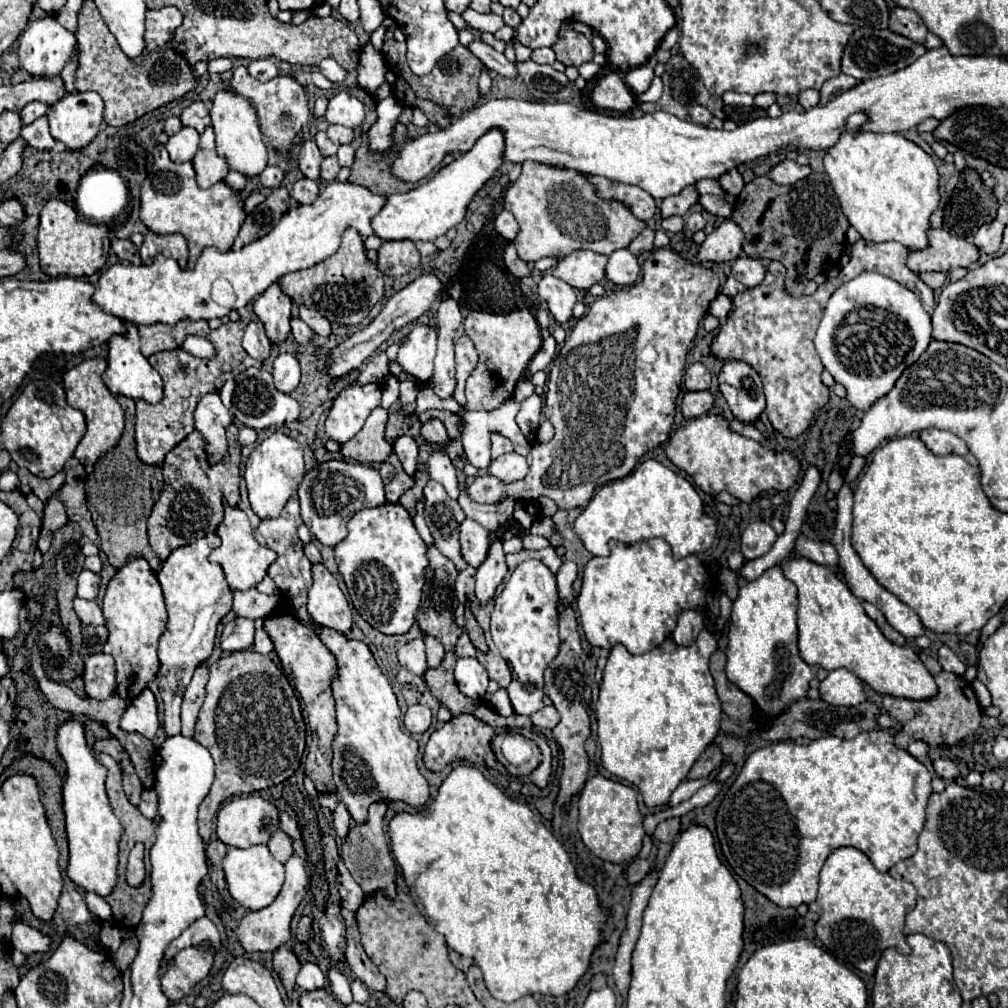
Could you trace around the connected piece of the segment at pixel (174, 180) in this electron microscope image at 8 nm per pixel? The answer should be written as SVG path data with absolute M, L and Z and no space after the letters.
M163 144L153 148L153 160L153 170L141 186L141 222L155 234L183 234L189 242L189 268L195 266L197 256L207 246L215 246L221 252L227 252L247 218L241 194L225 182L217 182L215 186L201 190L195 182L193 164L171 162Z

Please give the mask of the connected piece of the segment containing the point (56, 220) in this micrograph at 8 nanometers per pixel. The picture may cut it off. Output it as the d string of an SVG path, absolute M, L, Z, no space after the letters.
M49 200L41 210L41 224L37 236L37 252L41 270L47 276L91 276L105 266L109 254L110 229L103 224L89 224L81 220L73 206L61 200Z

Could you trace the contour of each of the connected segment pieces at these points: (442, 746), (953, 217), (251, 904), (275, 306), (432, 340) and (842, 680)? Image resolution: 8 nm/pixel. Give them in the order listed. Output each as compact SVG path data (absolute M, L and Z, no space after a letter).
M461 714L431 734L425 754L423 754L423 762L425 762L427 770L431 770L431 772L441 772L447 764L451 764L455 760L467 760L475 766L483 766L483 758L485 758L487 748L495 734L499 734L499 730L483 724L481 720L477 720L471 714Z
M971 168L961 172L961 180L945 206L943 228L949 234L971 240L979 226L991 222L997 214L997 200L993 190L987 188L979 174Z
M265 844L249 846L245 850L229 848L227 856L223 860L223 872L225 872L227 888L233 896L233 900L237 900L247 910L261 910L267 904L271 904L277 898L277 894L283 886L283 878L285 878L283 864L271 856L271 852Z
M273 282L259 298L253 302L253 310L265 326L265 332L271 342L283 342L291 332L291 308L293 300L281 290L279 282Z
M427 324L411 326L407 338L399 346L397 362L421 384L421 388L423 386L433 388L431 374L433 374L435 348L437 348L437 334Z
M845 668L829 672L829 676L819 686L819 694L821 700L835 706L857 706L867 698L861 680Z

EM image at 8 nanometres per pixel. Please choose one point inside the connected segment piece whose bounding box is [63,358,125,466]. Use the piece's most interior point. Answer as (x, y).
(85, 390)

